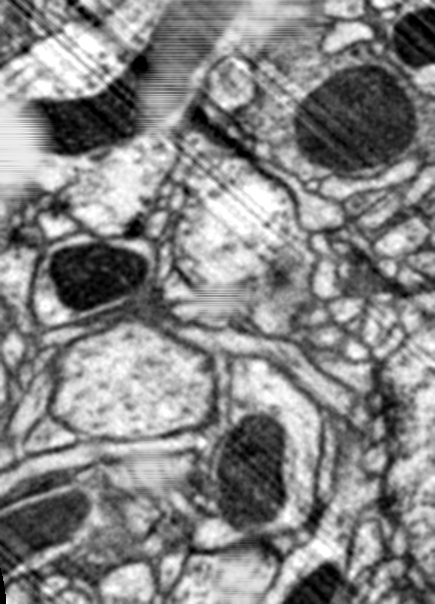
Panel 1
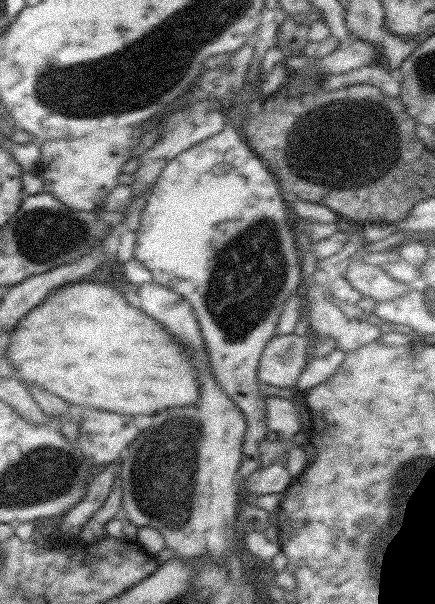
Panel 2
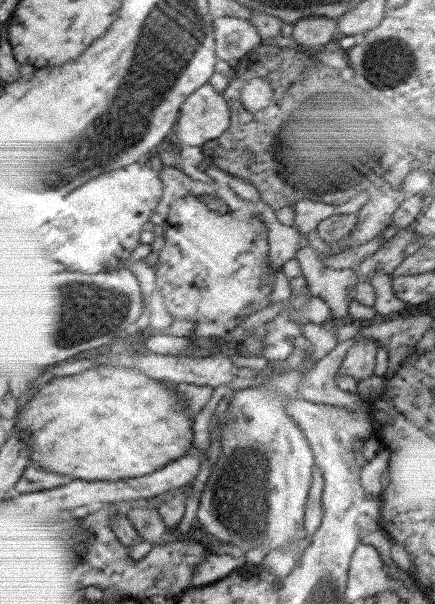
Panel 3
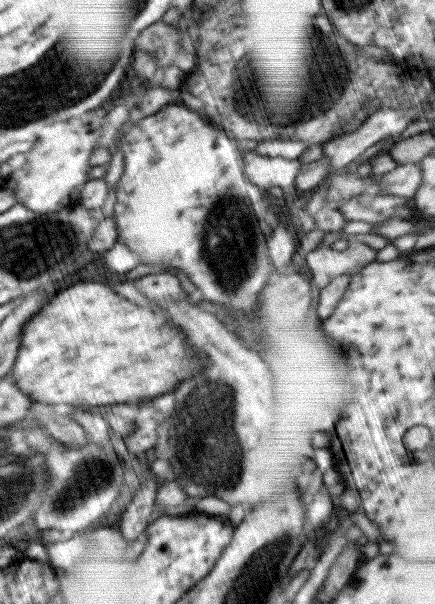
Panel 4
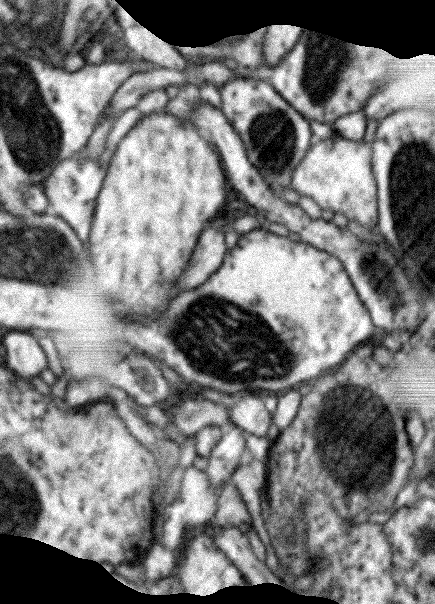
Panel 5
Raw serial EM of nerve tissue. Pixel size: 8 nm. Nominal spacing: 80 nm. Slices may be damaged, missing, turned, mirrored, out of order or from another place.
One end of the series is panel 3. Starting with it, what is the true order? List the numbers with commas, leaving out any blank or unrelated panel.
3, 1, 4, 2, 5

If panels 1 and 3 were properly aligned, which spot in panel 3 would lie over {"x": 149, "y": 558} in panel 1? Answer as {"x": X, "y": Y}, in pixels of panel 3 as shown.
{"x": 143, "y": 594}

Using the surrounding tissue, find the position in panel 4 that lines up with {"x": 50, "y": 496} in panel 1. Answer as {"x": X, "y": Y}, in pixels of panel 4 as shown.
{"x": 9, "y": 469}

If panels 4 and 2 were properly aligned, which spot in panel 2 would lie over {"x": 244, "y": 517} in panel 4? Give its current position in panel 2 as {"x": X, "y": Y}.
{"x": 180, "y": 553}

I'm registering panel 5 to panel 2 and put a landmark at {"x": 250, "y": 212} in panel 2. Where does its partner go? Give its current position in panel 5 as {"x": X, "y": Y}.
{"x": 289, "y": 348}

